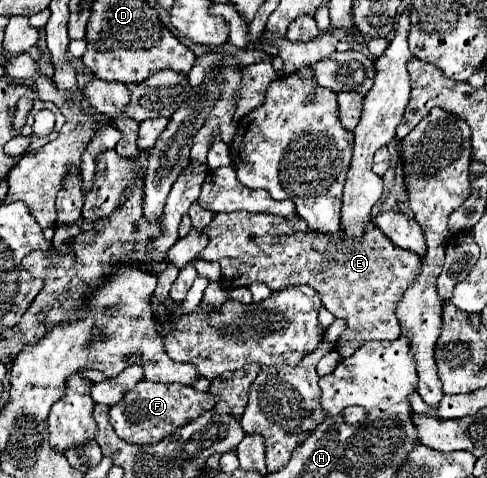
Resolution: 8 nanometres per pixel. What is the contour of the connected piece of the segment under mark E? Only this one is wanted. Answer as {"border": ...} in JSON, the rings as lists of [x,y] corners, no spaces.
{"border":[[[217,213],[205,227],[205,233],[209,235],[209,245],[199,253],[199,259],[217,261],[221,265],[221,285],[225,289],[247,287],[255,281],[265,283],[271,291],[291,285],[313,287],[319,293],[323,305],[335,317],[343,317],[347,321],[345,331],[335,343],[335,349],[341,353],[341,357],[351,357],[367,341],[393,341],[401,335],[401,327],[395,317],[395,305],[407,285],[417,277],[421,259],[415,253],[393,245],[383,233],[379,233],[379,229],[375,229],[373,223],[359,241],[343,241],[343,235],[327,239],[321,233],[311,231],[299,217],[295,217],[295,221],[279,221],[279,217],[263,217],[263,213]]]}

